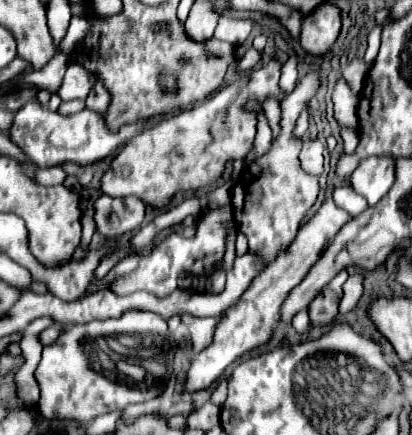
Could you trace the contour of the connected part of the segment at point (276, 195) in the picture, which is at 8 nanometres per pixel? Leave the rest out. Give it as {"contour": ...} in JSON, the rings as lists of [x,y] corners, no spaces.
{"contour":[[[307,74],[293,94],[287,96],[287,100],[281,102],[281,132],[273,140],[273,148],[263,154],[259,160],[249,164],[239,182],[233,188],[233,214],[239,226],[239,232],[245,234],[249,242],[249,252],[259,258],[263,266],[271,264],[295,238],[301,220],[305,212],[315,204],[317,194],[319,194],[319,176],[307,174],[301,170],[299,162],[299,152],[301,152],[301,140],[295,138],[295,120],[299,118],[299,112],[307,108],[307,102],[317,94],[319,86],[319,76],[317,74]]]}

